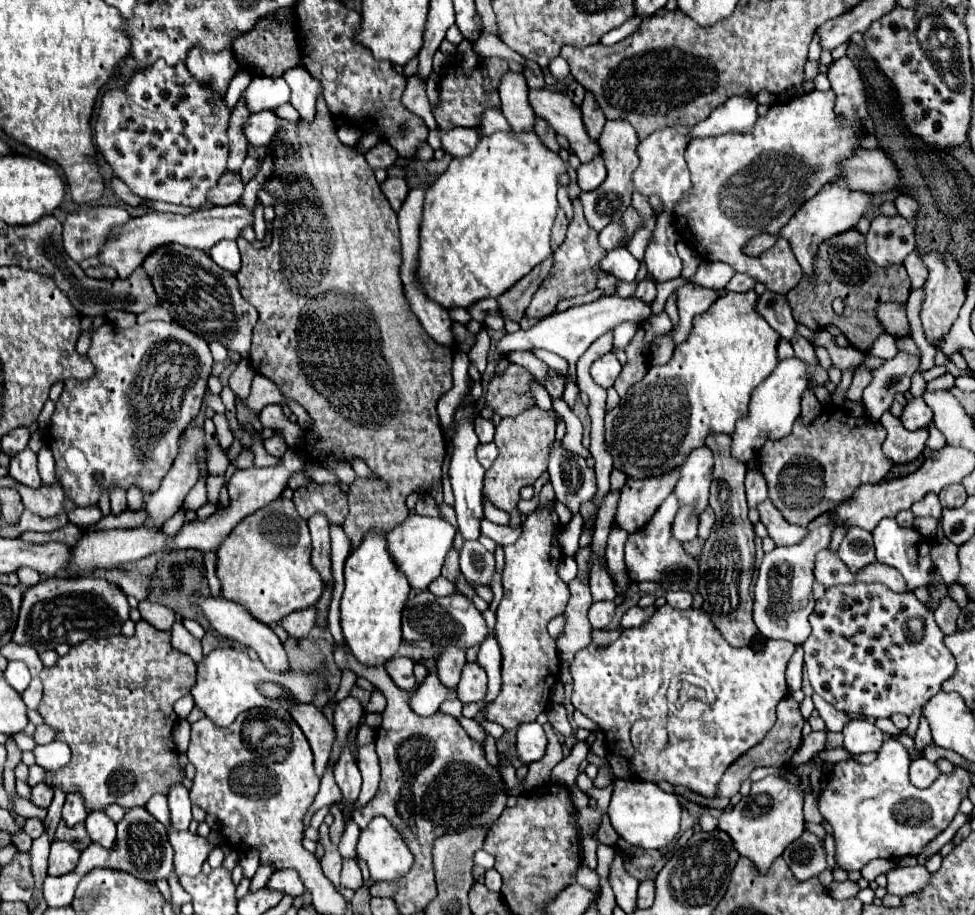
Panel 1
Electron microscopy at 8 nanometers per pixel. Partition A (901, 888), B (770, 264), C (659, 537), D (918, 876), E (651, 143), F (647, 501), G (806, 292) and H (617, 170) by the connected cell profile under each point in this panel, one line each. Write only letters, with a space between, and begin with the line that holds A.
A D
B
C
E
F
G
H

